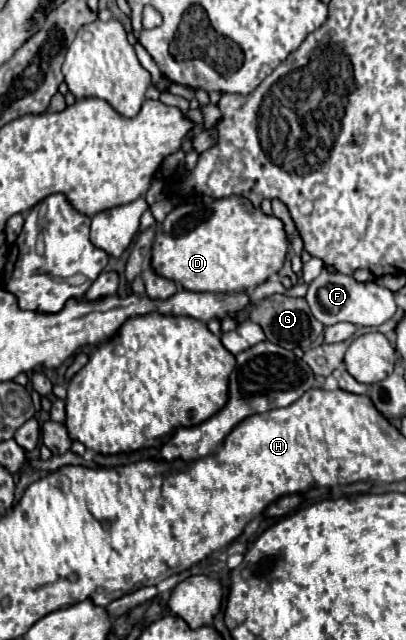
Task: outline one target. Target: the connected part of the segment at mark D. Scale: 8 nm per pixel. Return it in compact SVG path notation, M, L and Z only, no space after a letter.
M222 197L210 205L186 203L172 209L156 229L152 267L188 291L238 293L252 291L278 273L286 253L288 235L278 217L264 215L246 197Z

